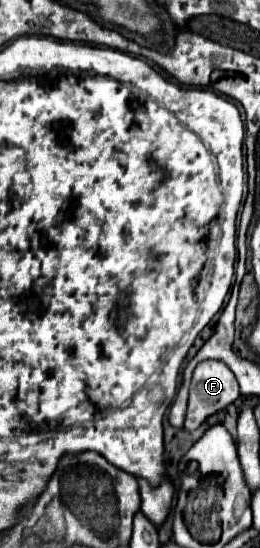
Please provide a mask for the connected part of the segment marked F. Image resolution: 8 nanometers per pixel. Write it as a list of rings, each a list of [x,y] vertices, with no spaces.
[[[205,360],[195,368],[185,430],[197,430],[209,416],[227,408],[239,398],[239,384],[225,368],[225,364],[217,364],[215,360]]]

